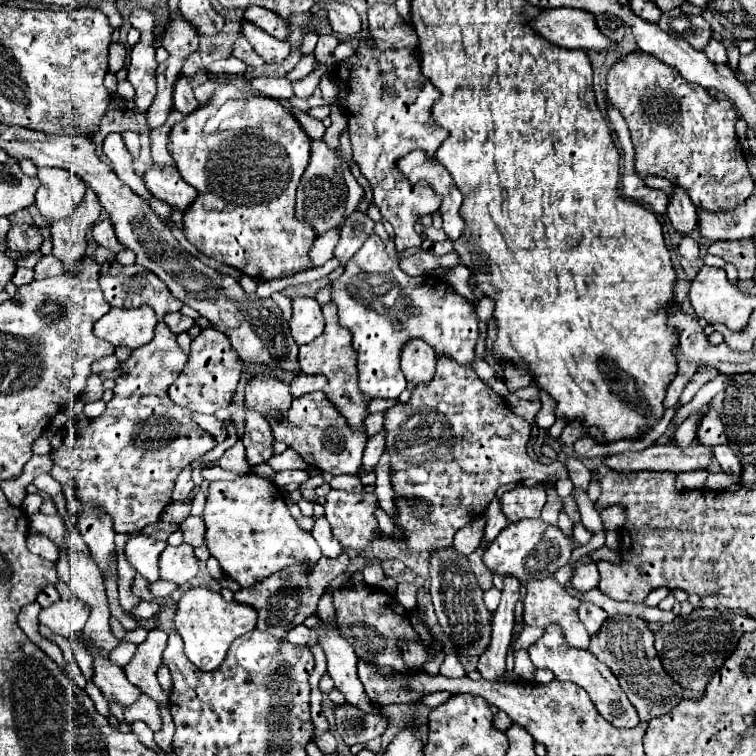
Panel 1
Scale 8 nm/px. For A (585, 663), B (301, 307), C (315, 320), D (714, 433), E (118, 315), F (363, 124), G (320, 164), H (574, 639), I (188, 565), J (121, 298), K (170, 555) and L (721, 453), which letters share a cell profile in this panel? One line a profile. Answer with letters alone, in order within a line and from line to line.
A
B C
D
E
F
G
H
I K
J
L

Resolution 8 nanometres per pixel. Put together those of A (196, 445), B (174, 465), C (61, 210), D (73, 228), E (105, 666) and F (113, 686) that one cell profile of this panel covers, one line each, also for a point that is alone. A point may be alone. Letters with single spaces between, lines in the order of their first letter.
A B
C
D
E F

